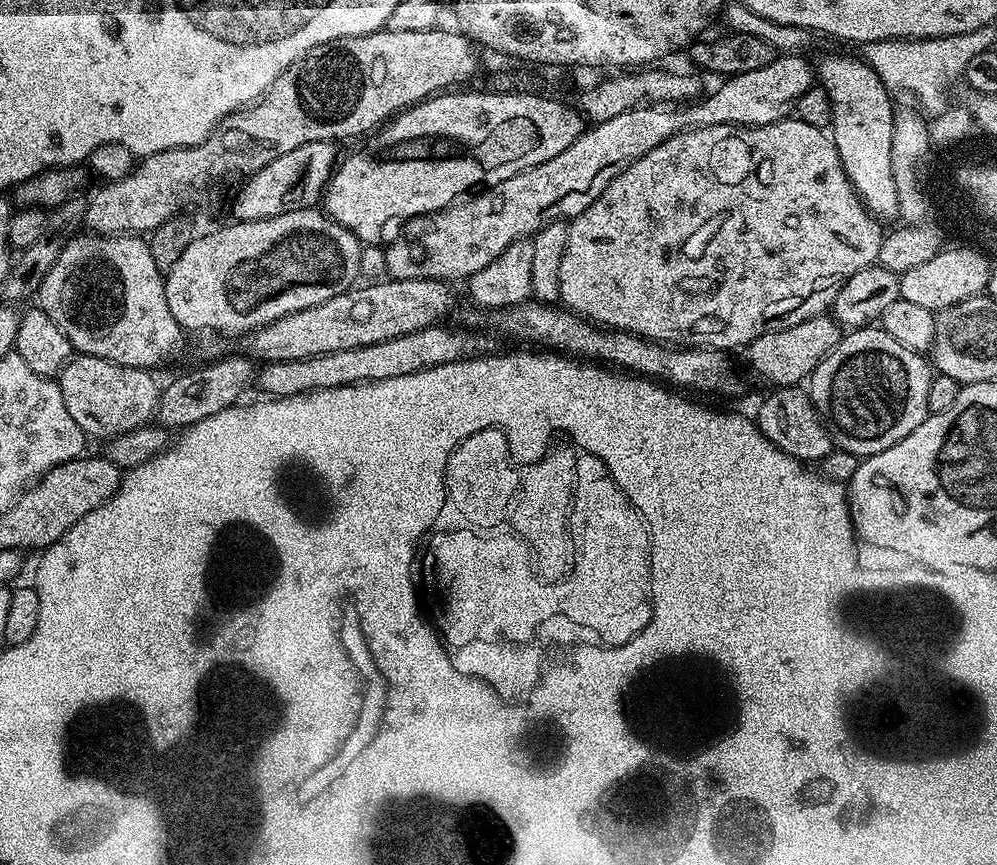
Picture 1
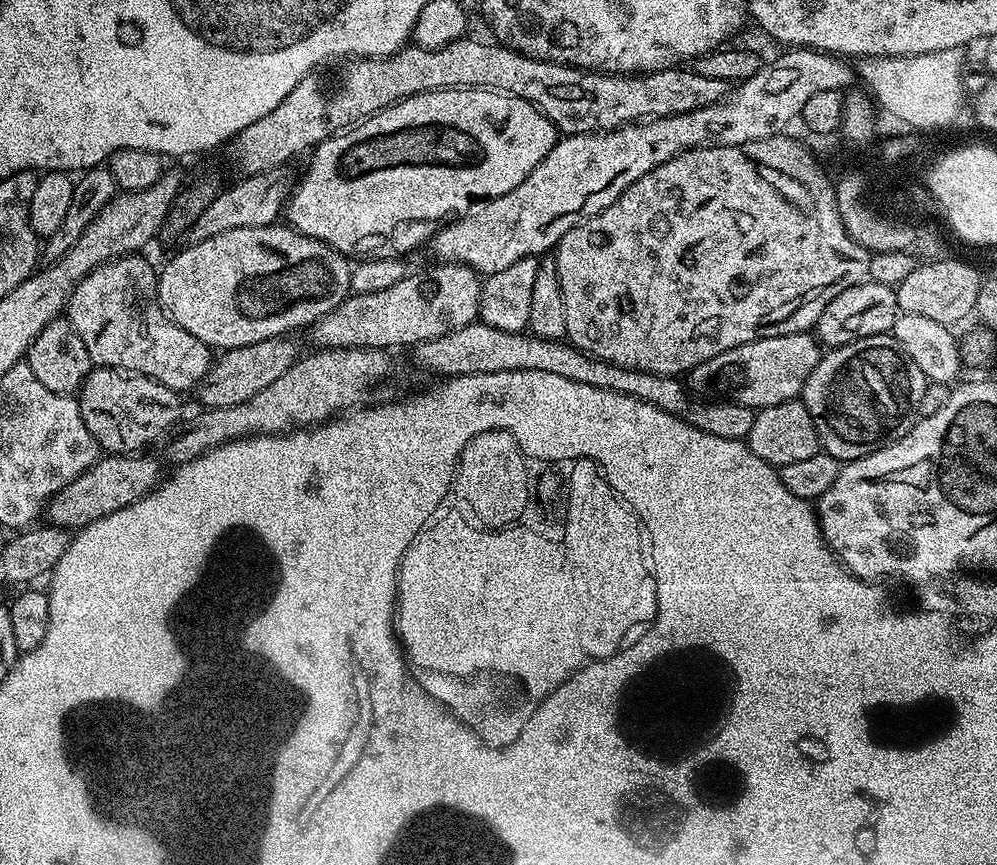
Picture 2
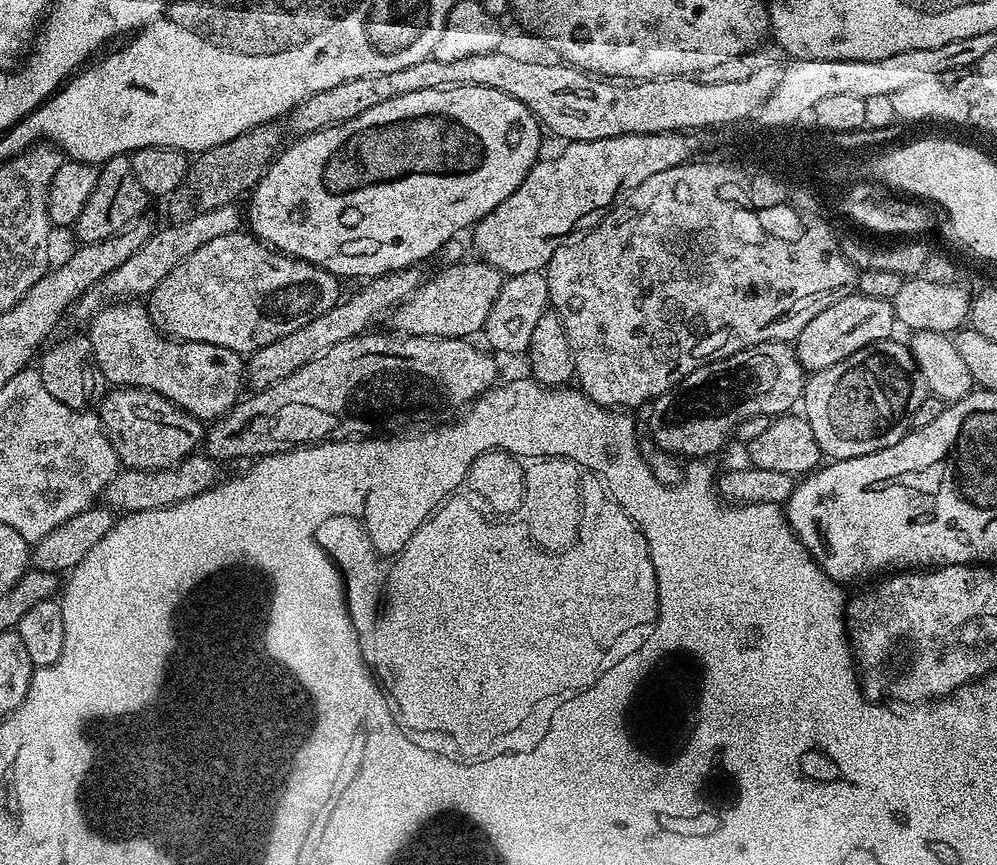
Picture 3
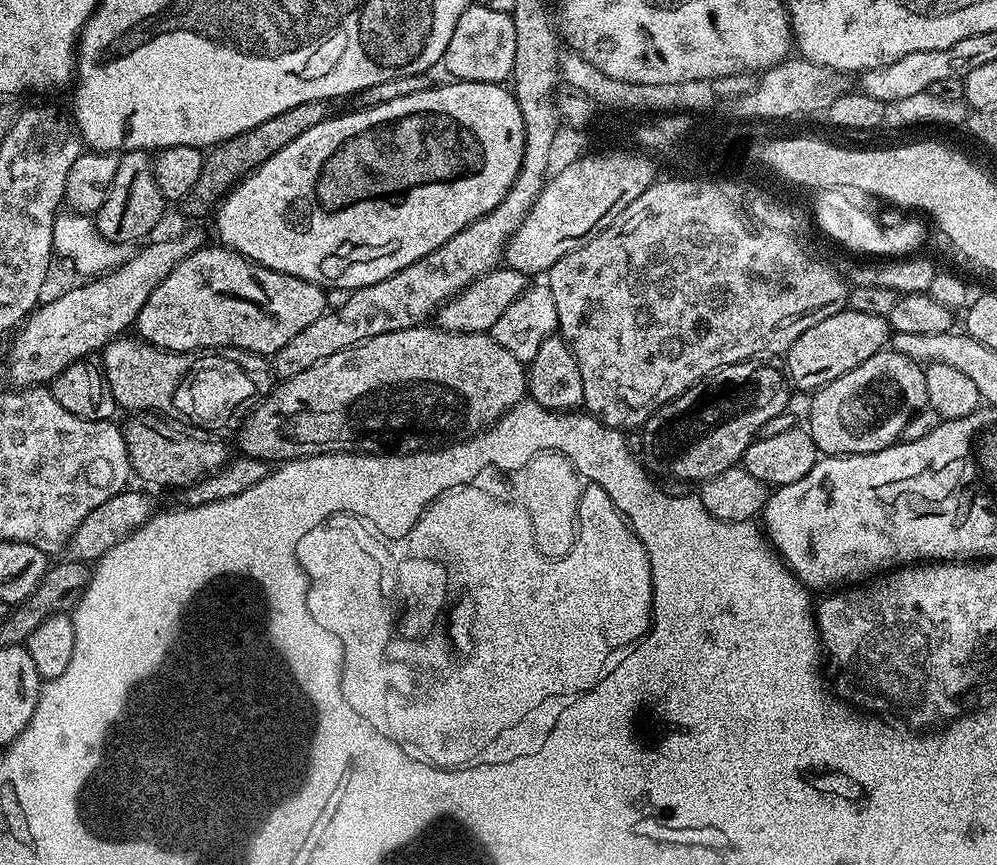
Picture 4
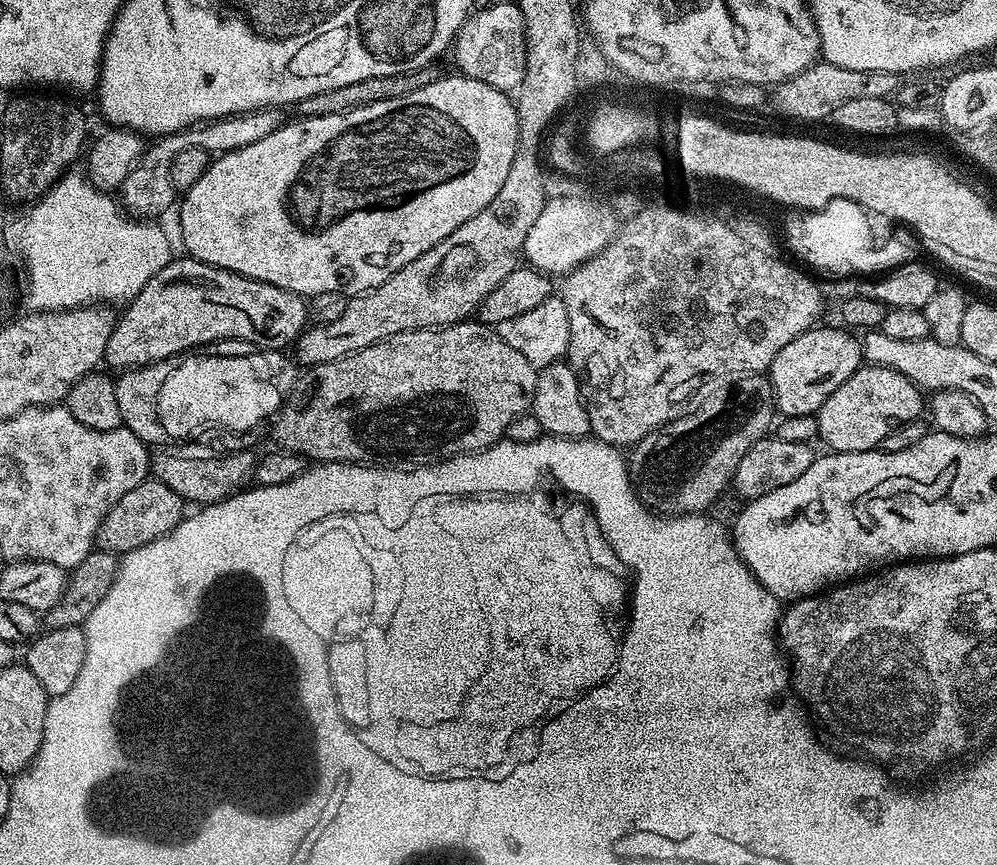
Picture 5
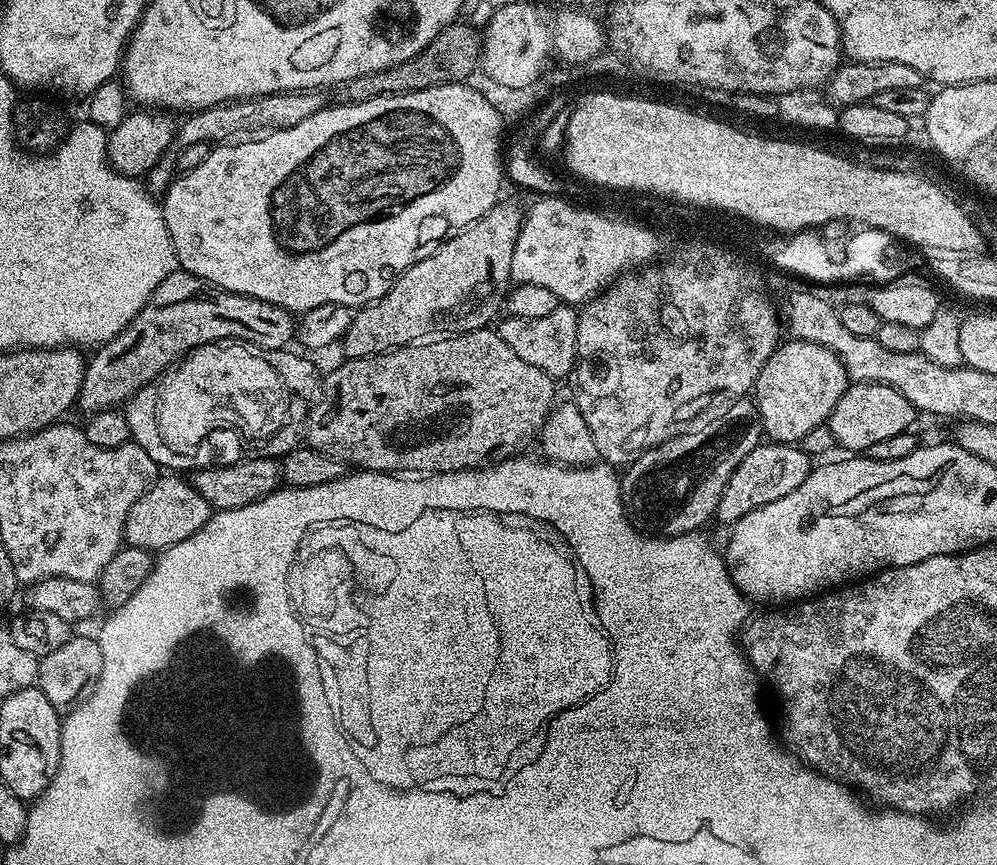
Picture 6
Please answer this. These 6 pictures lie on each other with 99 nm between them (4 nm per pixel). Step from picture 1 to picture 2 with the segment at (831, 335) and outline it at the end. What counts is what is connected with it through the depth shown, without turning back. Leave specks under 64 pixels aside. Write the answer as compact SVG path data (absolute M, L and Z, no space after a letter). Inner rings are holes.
M811 331L762 338L734 346L687 373L689 389L699 390L705 397L731 400L747 408L778 406L778 402L797 399L803 393L806 378L818 366L822 345Z

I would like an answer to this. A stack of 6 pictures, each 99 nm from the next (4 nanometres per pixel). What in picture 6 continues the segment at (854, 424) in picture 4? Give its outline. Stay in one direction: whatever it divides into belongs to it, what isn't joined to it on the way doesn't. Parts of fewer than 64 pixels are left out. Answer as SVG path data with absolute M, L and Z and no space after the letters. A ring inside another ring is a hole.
M849 383L847 390L838 398L834 410L826 423L833 432L835 443L841 448L849 448L849 453L867 453L874 442L882 442L893 434L902 434L913 427L918 413L903 394L886 384Z

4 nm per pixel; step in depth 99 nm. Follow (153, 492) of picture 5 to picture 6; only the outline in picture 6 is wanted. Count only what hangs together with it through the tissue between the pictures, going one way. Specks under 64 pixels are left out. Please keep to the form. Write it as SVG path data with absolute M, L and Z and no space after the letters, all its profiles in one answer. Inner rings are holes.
M176 474L164 475L148 487L142 498L134 502L134 506L130 506L124 523L124 539L131 547L149 550L171 548L190 538L190 534L202 530L214 515L212 505L202 498L202 494L198 494L198 490L187 479L179 480Z

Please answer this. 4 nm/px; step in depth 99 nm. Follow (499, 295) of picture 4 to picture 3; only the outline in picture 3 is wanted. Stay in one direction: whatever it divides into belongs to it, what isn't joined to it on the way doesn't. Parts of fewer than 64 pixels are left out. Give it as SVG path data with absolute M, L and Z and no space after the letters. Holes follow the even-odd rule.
M452 264L433 280L425 279L408 299L391 313L390 323L406 336L434 336L437 340L472 338L483 329L486 318L502 290L505 277L493 265Z

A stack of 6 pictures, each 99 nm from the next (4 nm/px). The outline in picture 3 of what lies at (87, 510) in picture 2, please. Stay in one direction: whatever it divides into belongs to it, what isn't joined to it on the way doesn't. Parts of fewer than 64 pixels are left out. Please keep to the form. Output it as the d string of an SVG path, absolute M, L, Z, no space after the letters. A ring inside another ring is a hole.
M193 452L173 467L160 471L121 469L107 484L102 493L103 501L112 509L122 512L141 512L146 509L165 508L167 505L188 500L198 493L208 491L220 478L219 461L202 452Z

